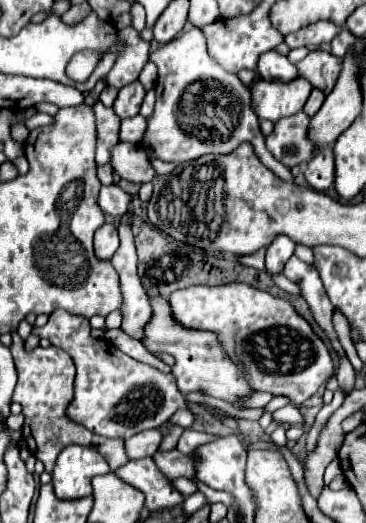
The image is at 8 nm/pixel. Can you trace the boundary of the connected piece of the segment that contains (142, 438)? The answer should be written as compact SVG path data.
M157 429L143 431L141 435L133 435L131 439L125 441L125 453L129 459L143 459L153 455L159 449L161 443L161 433Z

